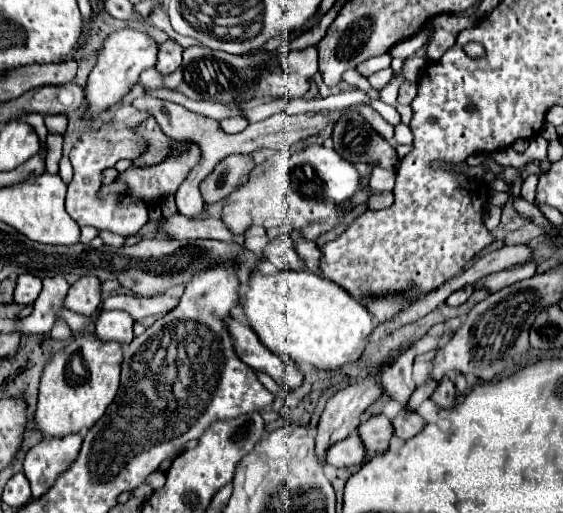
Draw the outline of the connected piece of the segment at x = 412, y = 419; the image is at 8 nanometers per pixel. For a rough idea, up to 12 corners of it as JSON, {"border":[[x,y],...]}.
{"border":[[401,410],[393,420],[399,440],[421,432],[425,420],[415,412]]}

